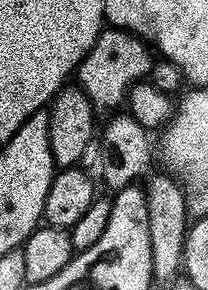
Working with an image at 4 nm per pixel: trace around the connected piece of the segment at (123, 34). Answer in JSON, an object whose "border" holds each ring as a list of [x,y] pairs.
{"border":[[[108,27],[100,32],[94,46],[87,51],[86,58],[75,71],[75,79],[96,111],[109,112],[124,101],[132,83],[150,73],[152,63],[152,53],[144,41],[123,29]]]}

